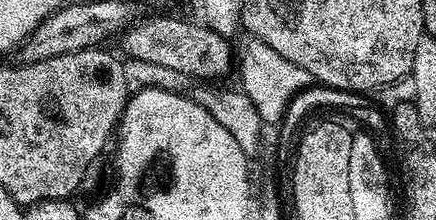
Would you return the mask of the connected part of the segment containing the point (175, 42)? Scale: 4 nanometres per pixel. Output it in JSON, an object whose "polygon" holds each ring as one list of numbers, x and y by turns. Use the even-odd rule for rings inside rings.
{"polygon":[[156,16,153,20,143,20,132,24,119,37,125,57,180,70,187,78,196,82,216,82,219,81,219,76,226,75,231,68,233,71,234,48,232,52,228,45,231,44,229,37,219,36,207,24,191,24,190,21,179,20,176,16]]}

